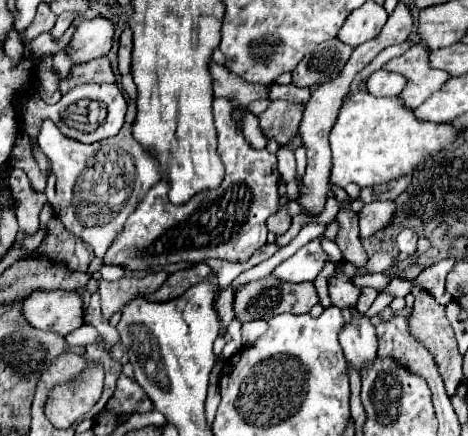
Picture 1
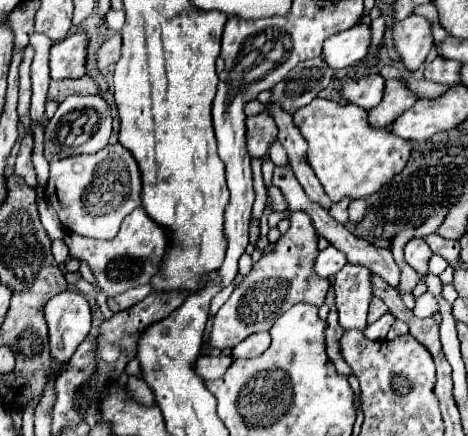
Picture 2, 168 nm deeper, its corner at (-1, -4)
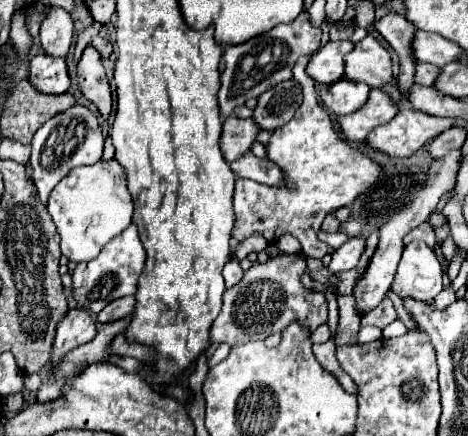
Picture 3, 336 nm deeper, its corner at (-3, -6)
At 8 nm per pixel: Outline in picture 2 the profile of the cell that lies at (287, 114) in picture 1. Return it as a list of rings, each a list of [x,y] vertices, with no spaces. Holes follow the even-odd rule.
[[[267,111],[247,117],[247,149],[251,157],[259,157],[259,159],[265,157],[269,145],[275,139],[277,139],[277,125]]]

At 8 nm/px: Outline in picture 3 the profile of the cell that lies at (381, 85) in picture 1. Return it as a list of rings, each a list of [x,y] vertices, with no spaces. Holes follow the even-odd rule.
[[[339,79],[325,89],[321,89],[319,101],[325,109],[335,115],[345,115],[361,109],[369,97],[369,87],[365,83],[353,83],[349,79]]]

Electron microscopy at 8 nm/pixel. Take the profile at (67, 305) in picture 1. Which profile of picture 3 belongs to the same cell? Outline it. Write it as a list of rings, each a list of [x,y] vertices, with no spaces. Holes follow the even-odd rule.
[[[85,309],[67,311],[67,315],[61,319],[61,325],[57,327],[51,351],[51,363],[57,363],[61,355],[65,355],[67,351],[83,343],[89,343],[95,335],[97,335],[97,325]]]

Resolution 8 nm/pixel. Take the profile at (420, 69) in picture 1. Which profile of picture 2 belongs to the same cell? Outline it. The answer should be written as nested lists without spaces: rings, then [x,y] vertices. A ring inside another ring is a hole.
[[[387,79],[385,81],[385,95],[383,101],[369,111],[369,121],[373,127],[385,127],[395,121],[401,113],[411,109],[419,101],[419,95],[403,85],[401,79]]]

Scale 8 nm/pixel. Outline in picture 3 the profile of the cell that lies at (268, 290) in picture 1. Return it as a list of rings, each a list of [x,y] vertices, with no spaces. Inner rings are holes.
[[[279,255],[263,265],[253,265],[243,279],[223,293],[223,309],[211,327],[213,345],[241,345],[247,341],[263,341],[275,331],[283,331],[289,323],[299,323],[307,331],[315,331],[327,321],[325,295],[307,291],[299,277],[305,273],[305,255]]]

